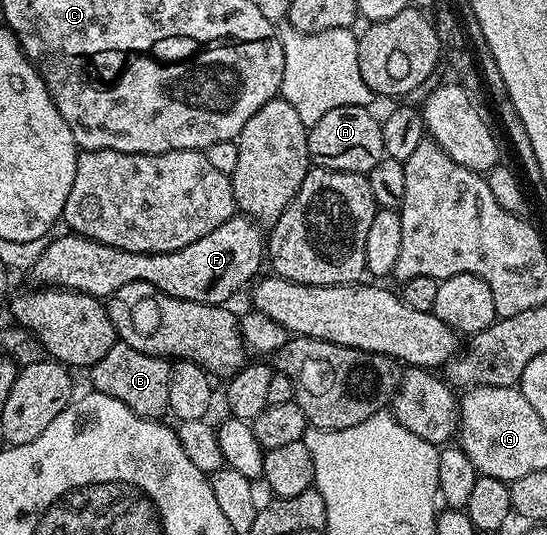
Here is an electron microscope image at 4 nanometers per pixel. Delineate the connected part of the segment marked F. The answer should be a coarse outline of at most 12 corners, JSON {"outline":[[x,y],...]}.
{"outline":[[232,216],[173,252],[51,241],[40,286],[97,298],[150,282],[227,305],[261,275],[261,225]]}

